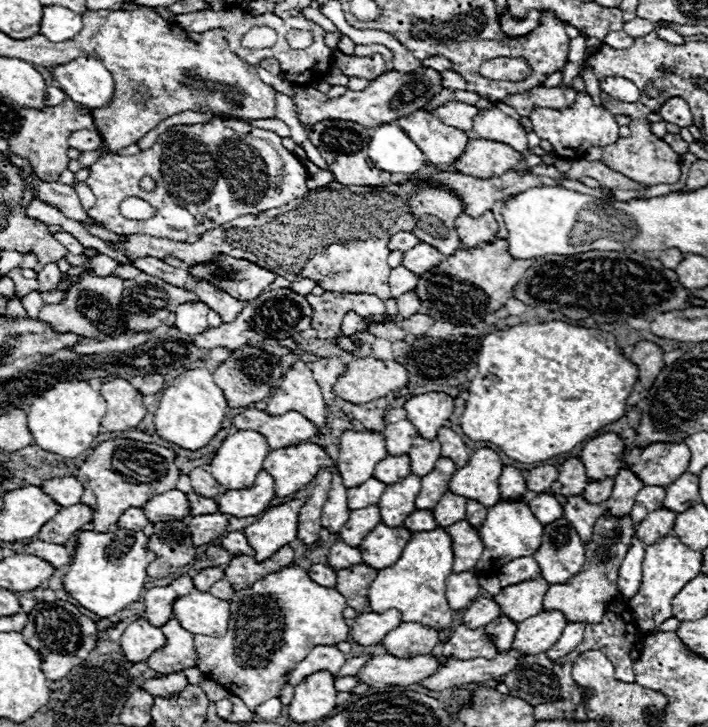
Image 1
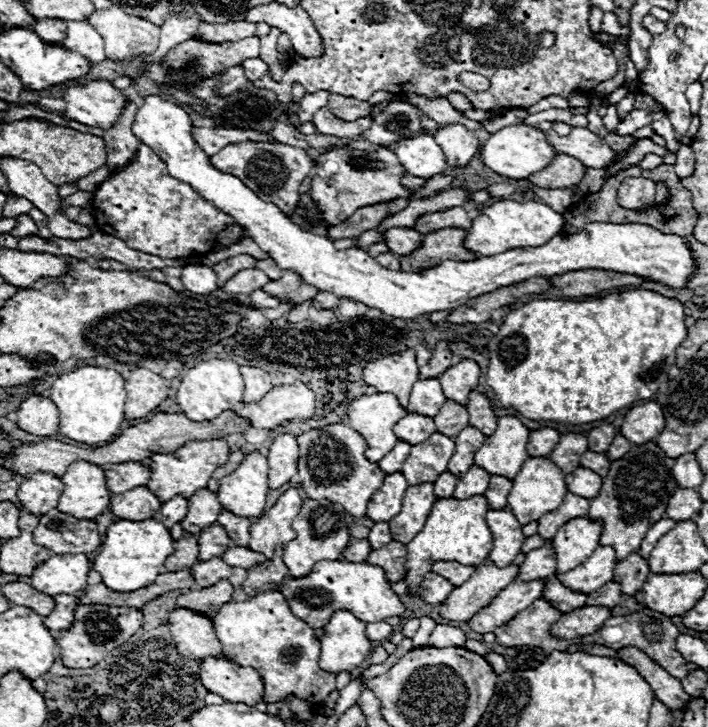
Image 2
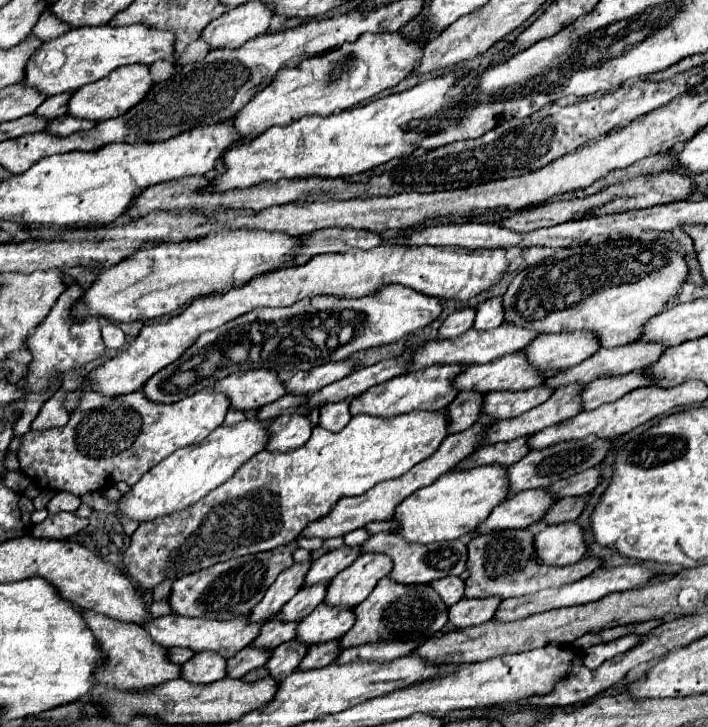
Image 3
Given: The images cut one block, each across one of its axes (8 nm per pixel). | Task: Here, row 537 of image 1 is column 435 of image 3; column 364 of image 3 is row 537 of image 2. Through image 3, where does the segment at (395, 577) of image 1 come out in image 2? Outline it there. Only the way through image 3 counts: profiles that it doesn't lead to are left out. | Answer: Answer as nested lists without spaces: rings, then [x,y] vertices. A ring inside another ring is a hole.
[[[484,496],[468,500],[440,498],[432,506],[424,530],[416,534],[416,538],[410,544],[406,544],[408,562],[403,580],[409,586],[409,596],[417,596],[417,590],[424,579],[422,574],[432,572],[432,564],[438,560],[460,562],[464,566],[476,566],[486,560],[488,552],[492,550],[492,534],[486,526],[486,512],[488,512],[488,502]]]

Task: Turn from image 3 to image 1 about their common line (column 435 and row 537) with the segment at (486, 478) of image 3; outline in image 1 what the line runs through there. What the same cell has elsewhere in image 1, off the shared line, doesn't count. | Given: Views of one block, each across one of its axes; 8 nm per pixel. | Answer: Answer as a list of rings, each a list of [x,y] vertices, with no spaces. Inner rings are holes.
[[[510,500],[510,502],[498,502],[496,506],[490,506],[488,510],[488,518],[484,522],[484,526],[478,530],[482,542],[484,542],[484,554],[480,556],[478,566],[474,568],[474,572],[484,570],[494,572],[496,564],[506,564],[512,558],[520,558],[520,556],[532,556],[542,542],[542,532],[544,526],[538,522],[538,518],[532,514],[530,506],[522,500]]]

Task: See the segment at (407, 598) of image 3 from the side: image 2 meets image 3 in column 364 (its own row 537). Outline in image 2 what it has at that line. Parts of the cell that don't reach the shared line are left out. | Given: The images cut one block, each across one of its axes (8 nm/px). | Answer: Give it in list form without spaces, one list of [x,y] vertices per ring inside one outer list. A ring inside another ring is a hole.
[[[654,442],[634,446],[624,460],[616,460],[610,466],[606,480],[602,482],[600,494],[590,500],[590,520],[602,522],[600,546],[612,546],[616,560],[624,560],[628,554],[638,552],[648,528],[664,516],[668,498],[678,488],[672,478],[674,460],[666,458]]]

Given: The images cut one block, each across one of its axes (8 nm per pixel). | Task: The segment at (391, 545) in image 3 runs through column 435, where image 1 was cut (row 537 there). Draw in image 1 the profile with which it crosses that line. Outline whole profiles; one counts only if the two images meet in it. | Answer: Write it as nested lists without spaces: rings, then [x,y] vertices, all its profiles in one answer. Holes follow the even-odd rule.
[[[560,518],[544,526],[544,538],[534,558],[550,584],[566,582],[584,564],[584,544],[576,528]]]

